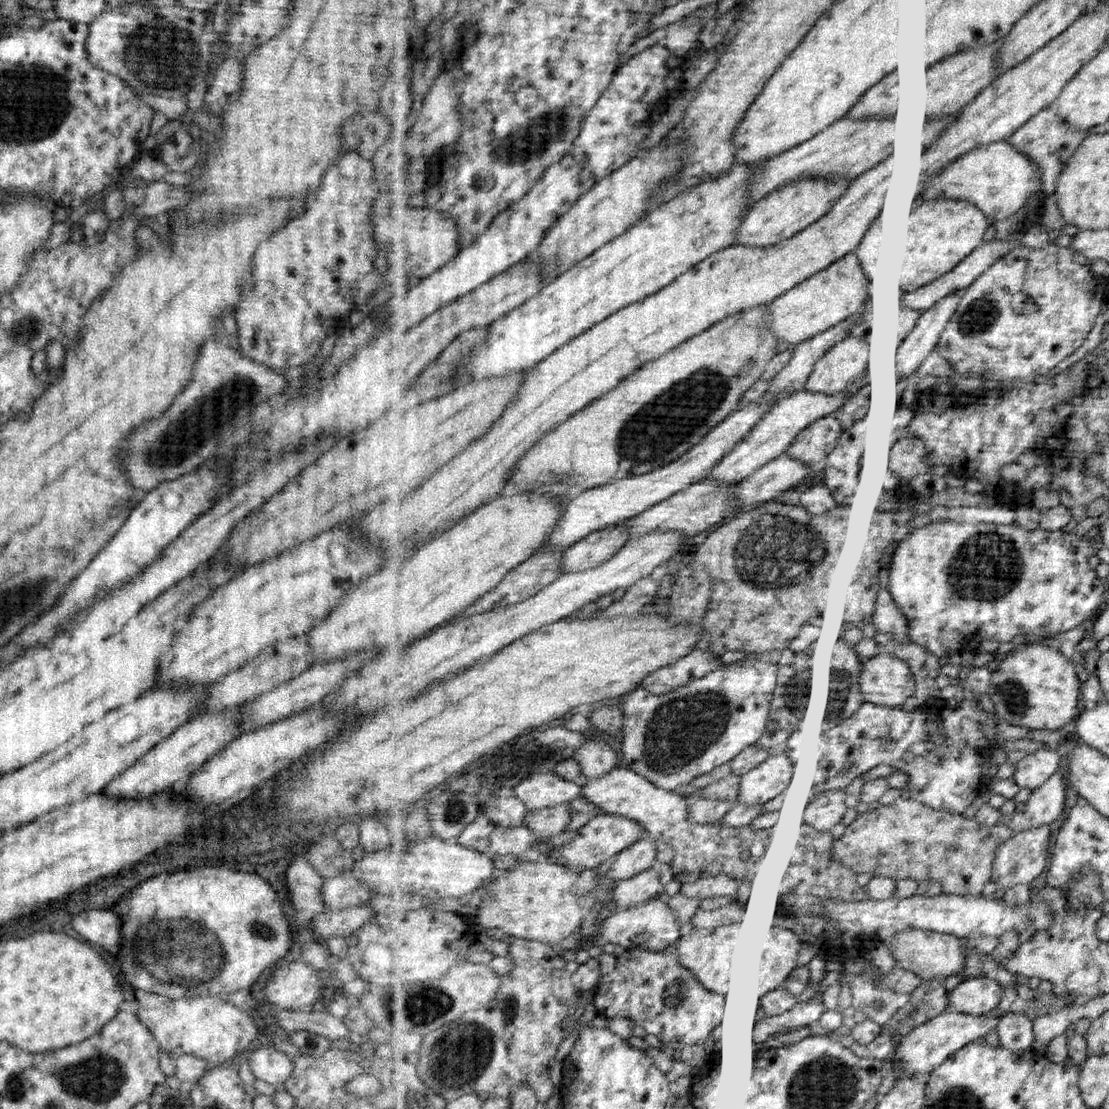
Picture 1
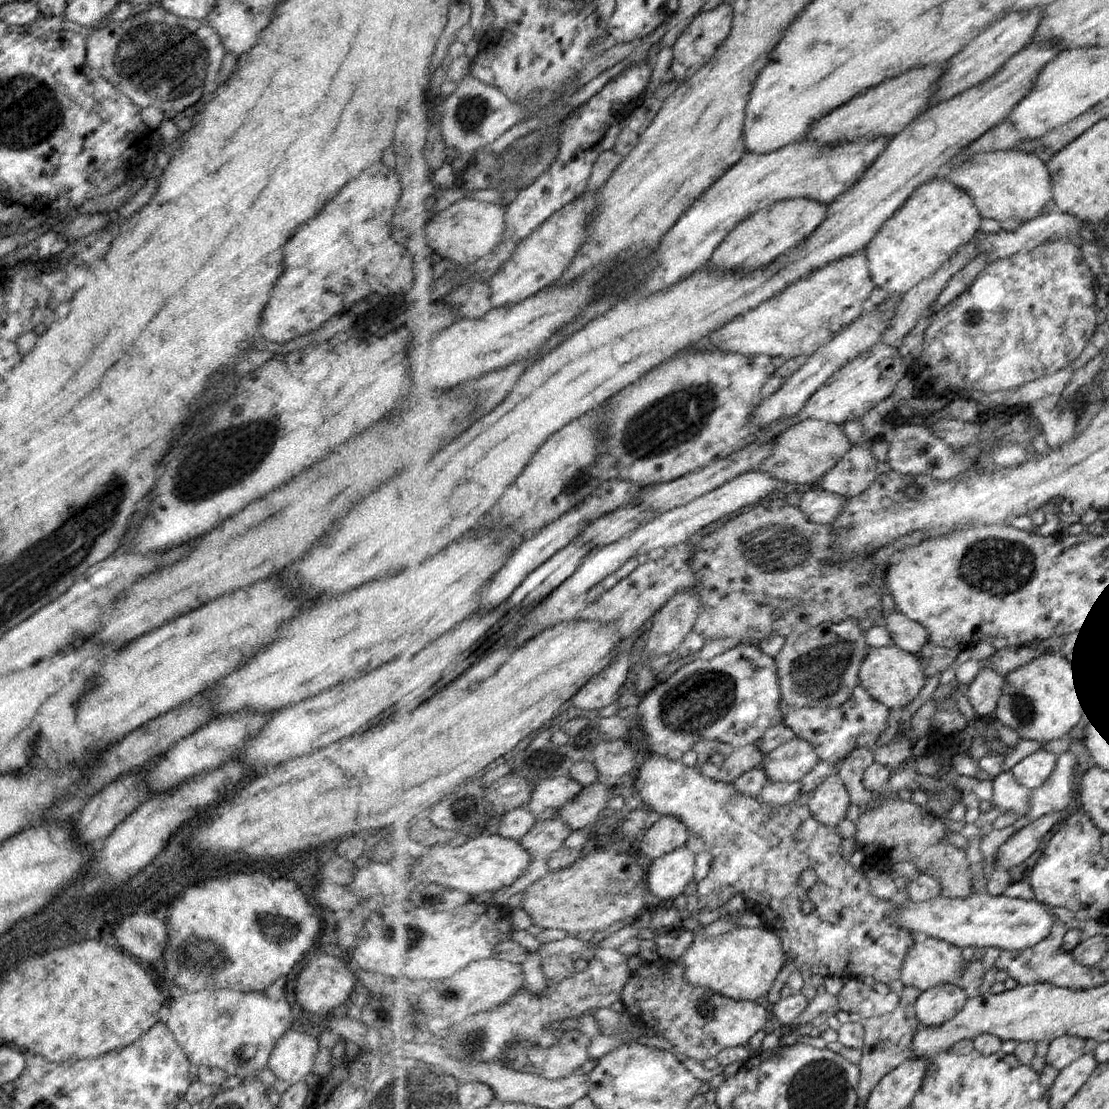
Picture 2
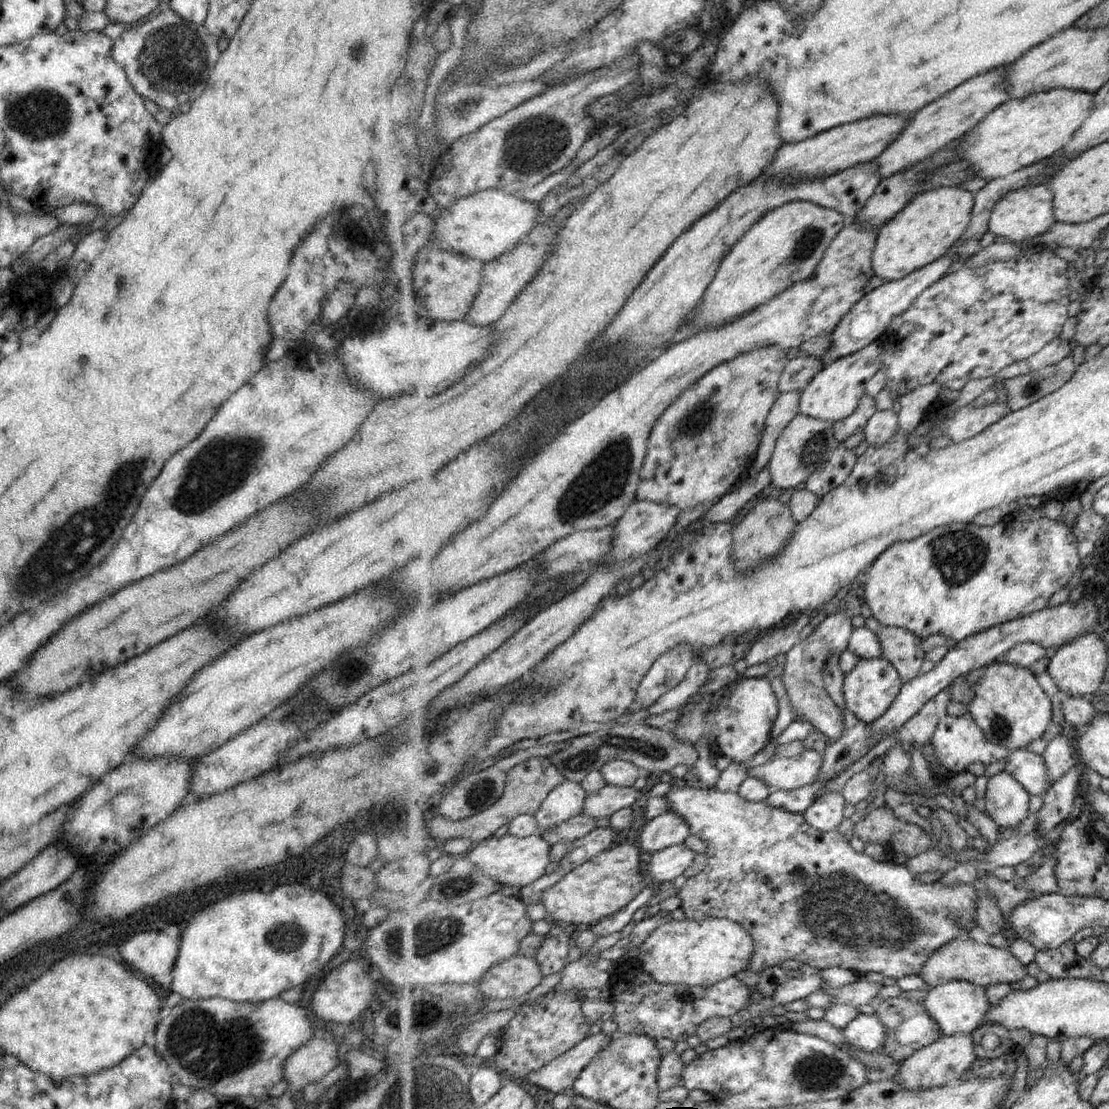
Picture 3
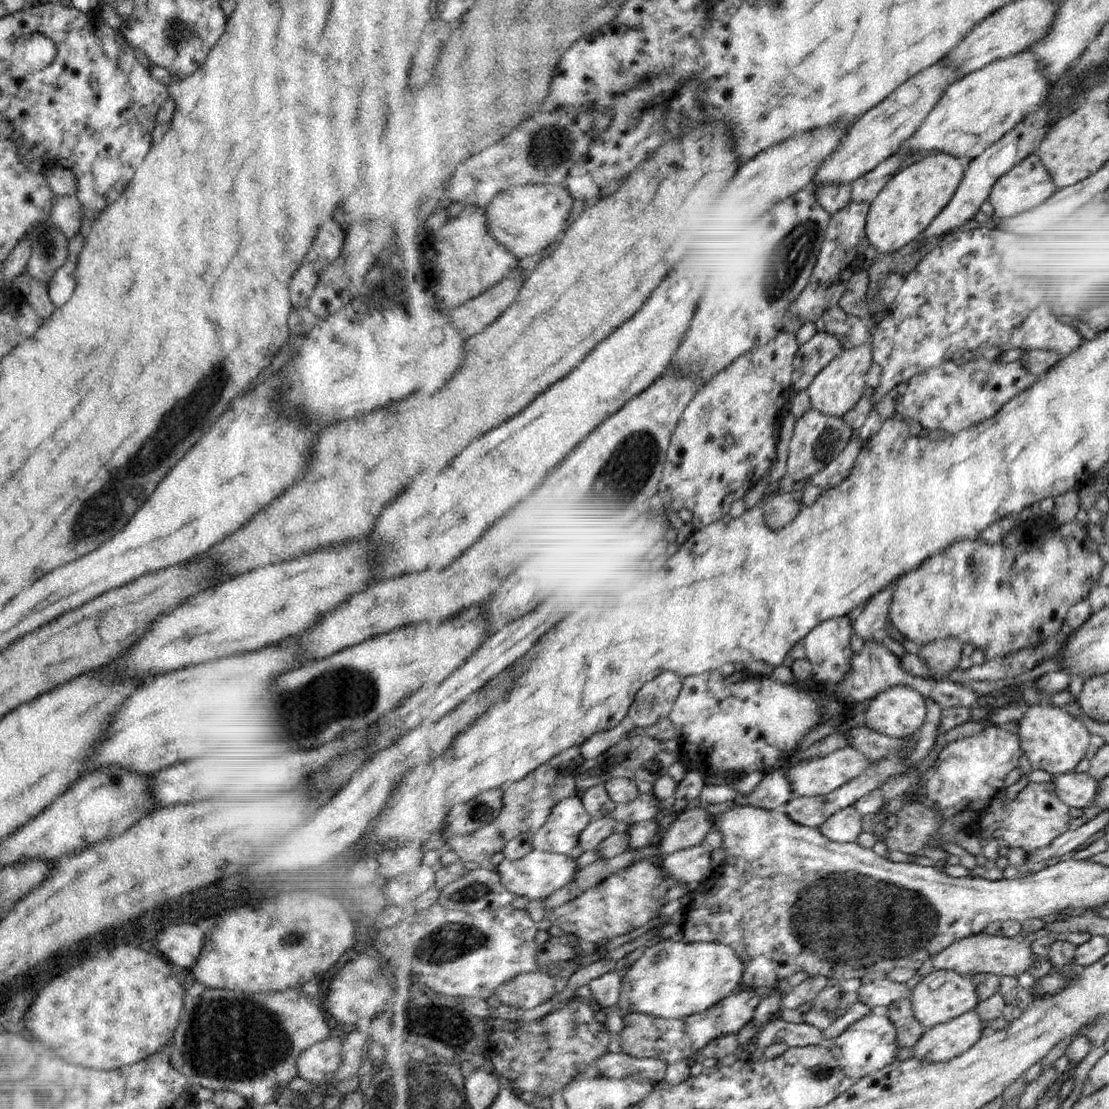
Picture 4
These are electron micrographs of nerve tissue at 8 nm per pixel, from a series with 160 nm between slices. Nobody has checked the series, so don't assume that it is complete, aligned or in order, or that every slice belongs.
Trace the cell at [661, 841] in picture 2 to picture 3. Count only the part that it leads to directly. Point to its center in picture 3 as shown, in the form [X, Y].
[669, 831]

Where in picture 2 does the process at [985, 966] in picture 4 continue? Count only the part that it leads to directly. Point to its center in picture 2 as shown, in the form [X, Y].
[929, 963]

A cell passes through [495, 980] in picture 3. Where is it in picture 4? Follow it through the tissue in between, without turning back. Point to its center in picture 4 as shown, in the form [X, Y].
[530, 990]

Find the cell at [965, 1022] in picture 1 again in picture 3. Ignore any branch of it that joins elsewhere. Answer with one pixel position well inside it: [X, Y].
[1063, 1009]

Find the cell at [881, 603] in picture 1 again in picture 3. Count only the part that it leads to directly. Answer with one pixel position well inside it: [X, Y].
[906, 653]

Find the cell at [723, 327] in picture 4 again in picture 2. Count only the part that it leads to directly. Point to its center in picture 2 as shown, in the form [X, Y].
[764, 239]

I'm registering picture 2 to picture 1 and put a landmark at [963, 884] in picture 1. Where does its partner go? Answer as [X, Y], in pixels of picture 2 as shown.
[943, 888]

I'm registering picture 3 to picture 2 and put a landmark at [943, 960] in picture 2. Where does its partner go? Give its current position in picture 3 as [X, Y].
[964, 956]

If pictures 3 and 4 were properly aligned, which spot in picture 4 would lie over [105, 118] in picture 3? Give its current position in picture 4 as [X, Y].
[107, 89]

